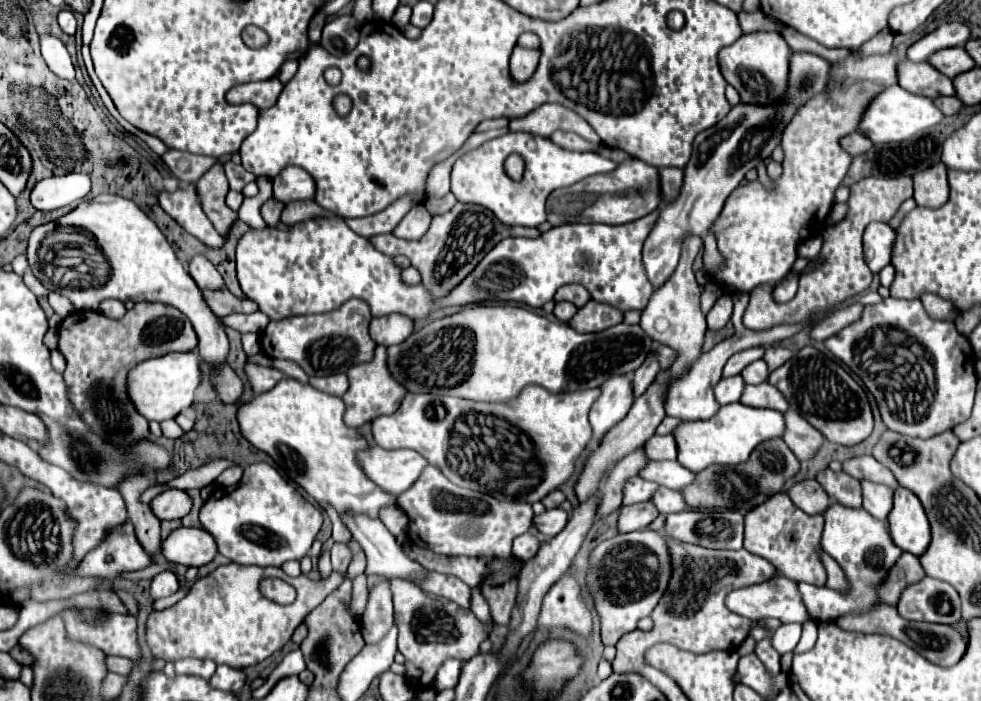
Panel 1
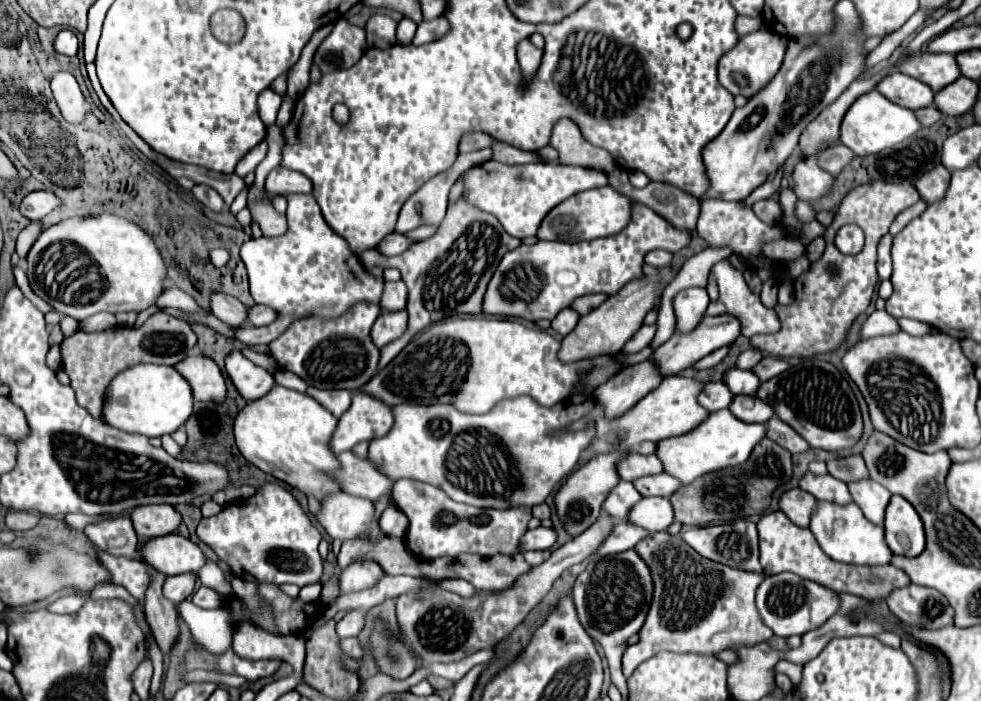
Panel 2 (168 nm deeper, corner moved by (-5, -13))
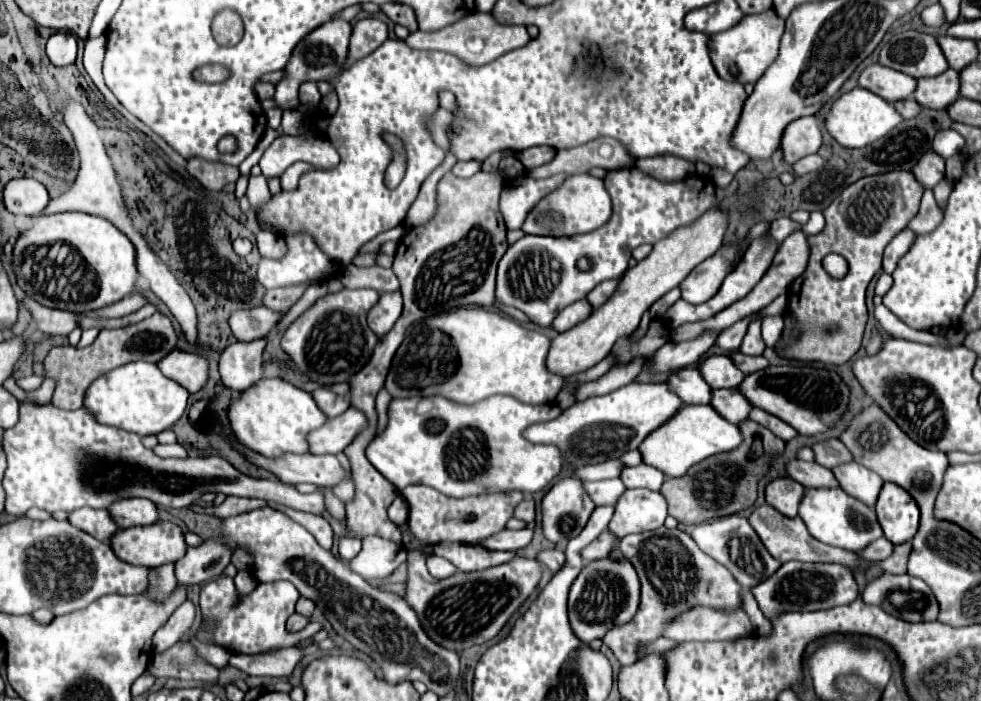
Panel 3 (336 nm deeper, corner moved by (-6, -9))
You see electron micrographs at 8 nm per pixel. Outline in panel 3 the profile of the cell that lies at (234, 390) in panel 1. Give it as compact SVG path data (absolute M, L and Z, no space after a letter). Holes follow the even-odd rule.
M174 350L164 360L160 360L158 368L162 370L164 376L176 380L188 392L194 394L206 386L210 364L208 364L208 358L204 358L202 354Z

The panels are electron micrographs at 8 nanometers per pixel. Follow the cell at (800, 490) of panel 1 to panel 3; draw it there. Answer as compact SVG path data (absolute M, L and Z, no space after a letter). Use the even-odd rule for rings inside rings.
M776 478L766 486L766 502L788 518L798 516L800 500L804 498L804 488L792 478Z

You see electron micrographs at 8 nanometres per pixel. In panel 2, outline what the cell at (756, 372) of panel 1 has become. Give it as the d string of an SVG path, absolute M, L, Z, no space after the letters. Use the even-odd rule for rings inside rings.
M729 368L723 374L723 382L733 394L755 394L761 384L761 380L753 372L739 370L739 368Z

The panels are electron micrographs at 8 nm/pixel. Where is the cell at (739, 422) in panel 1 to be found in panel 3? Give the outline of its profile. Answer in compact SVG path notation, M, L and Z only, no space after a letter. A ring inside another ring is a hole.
M686 406L682 408L676 418L668 420L662 428L652 432L644 444L640 444L642 460L644 464L650 464L658 470L662 470L666 476L684 476L688 468L694 464L706 460L708 456L732 452L742 444L742 432L736 424L724 420L718 412L714 412L712 406Z

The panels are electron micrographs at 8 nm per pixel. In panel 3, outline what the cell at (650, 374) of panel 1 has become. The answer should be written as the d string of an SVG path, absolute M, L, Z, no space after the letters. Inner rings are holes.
M802 230L792 232L792 234L790 234L790 236L778 246L778 252L774 254L772 266L766 270L766 274L762 276L762 280L758 282L758 286L756 286L746 298L734 302L732 306L728 306L726 310L718 312L716 316L712 316L712 318L708 318L708 320L700 320L700 322L692 322L692 324L682 324L682 326L674 328L674 330L670 332L670 338L672 338L672 340L678 340L678 342L686 342L686 340L692 340L692 338L702 336L702 334L708 332L708 330L720 334L720 332L724 332L726 328L730 328L732 324L736 324L738 320L744 320L744 318L748 318L748 316L760 312L760 310L766 308L776 296L784 294L786 288L790 286L790 282L796 280L796 278L806 270L806 264L808 264L808 252L810 252L810 250L808 250L808 242L806 242L806 234L804 234Z

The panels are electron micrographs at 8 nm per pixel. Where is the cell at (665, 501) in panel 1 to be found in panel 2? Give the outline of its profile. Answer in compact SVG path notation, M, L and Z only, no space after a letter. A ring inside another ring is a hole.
M641 498L627 514L627 522L649 532L667 530L673 522L673 508L669 498Z

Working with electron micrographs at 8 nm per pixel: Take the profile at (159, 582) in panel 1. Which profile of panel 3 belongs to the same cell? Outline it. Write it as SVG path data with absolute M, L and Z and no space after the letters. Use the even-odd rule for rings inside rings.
M204 540L196 548L188 548L186 556L176 564L176 582L180 586L194 586L222 576L230 564L232 548L224 542Z

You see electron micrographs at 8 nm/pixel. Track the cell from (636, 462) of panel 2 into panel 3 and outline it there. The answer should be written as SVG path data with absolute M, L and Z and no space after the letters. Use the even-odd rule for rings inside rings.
M608 460L608 462L580 468L574 474L580 476L582 480L602 480L602 478L618 478L622 470L624 470L624 464L620 460Z

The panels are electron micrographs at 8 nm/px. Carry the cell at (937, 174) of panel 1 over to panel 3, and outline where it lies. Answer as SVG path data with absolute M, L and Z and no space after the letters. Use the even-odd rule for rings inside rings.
M930 150L920 158L912 172L924 188L934 188L944 178L944 158L936 156L936 152Z

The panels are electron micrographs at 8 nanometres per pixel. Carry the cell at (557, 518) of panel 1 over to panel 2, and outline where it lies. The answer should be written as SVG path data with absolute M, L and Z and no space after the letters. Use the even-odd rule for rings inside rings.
M535 528L535 530L529 530L521 536L519 540L519 548L521 552L527 552L527 550L549 550L553 544L555 544L555 530L553 528Z

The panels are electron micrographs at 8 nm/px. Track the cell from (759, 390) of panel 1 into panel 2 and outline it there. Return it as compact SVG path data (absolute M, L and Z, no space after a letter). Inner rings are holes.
M735 396L729 404L729 410L735 418L743 422L761 422L765 424L773 416L773 408L763 404L757 396Z

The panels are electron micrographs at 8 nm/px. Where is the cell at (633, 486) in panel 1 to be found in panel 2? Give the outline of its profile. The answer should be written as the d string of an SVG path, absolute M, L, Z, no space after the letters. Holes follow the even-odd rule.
M619 482L605 498L603 512L609 514L613 520L625 520L629 508L633 508L633 504L639 500L641 496L631 482Z

